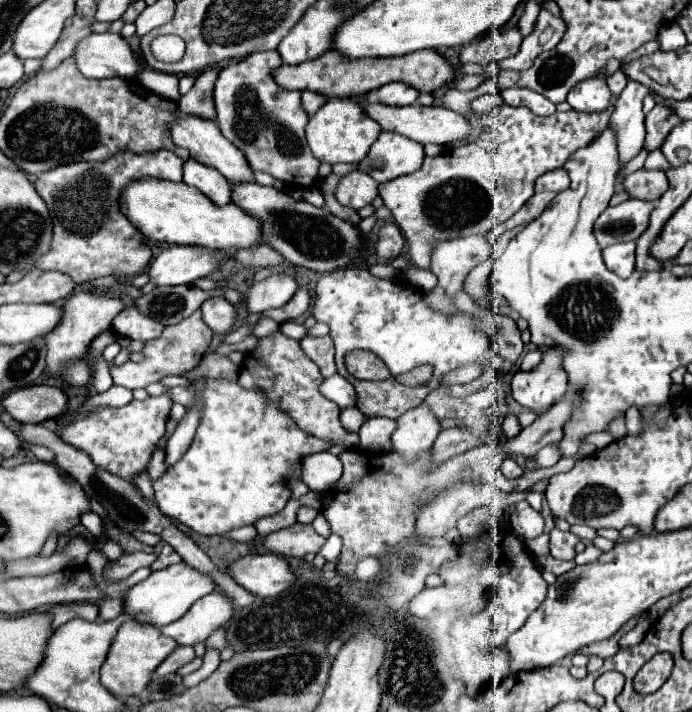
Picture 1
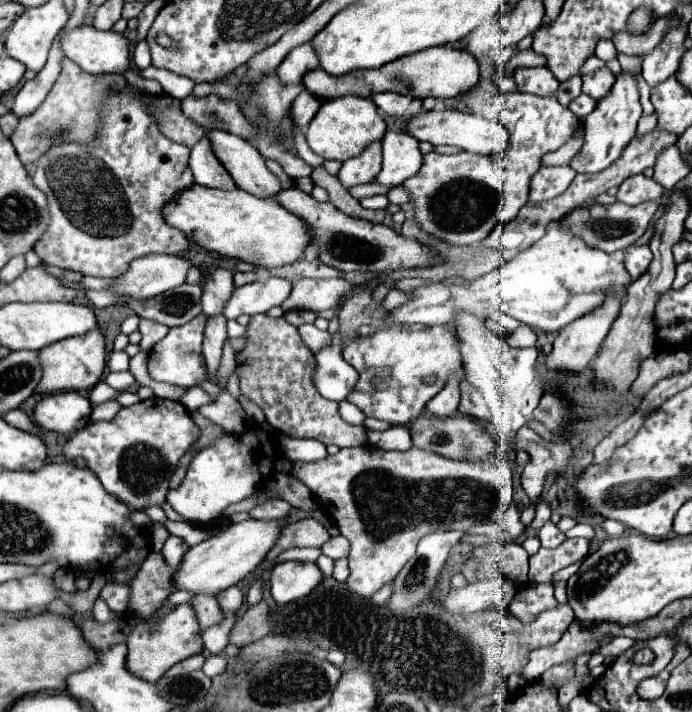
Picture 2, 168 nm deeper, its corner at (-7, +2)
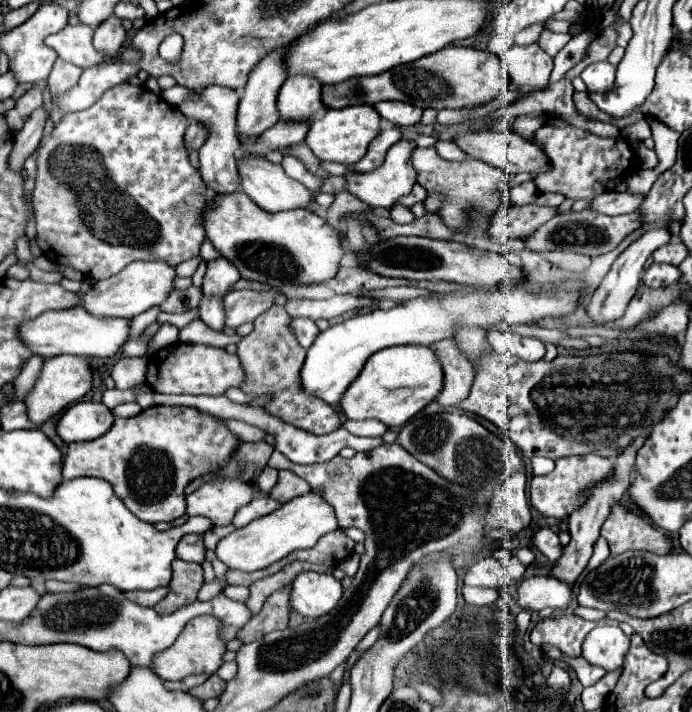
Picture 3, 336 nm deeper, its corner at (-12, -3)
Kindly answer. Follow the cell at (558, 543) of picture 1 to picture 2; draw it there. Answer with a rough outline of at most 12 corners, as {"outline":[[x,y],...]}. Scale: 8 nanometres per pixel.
{"outline":[[553,522],[539,532],[543,548],[557,548],[565,540]]}

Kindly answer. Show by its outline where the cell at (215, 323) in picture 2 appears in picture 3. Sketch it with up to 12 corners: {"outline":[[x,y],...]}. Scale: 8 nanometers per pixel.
{"outline":[[202,299],[200,319],[214,331],[222,331],[222,299]]}

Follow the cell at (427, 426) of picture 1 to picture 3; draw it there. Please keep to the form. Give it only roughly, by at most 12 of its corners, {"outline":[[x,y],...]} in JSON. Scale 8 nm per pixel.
{"outline":[[454,339],[432,343],[444,369],[438,403],[456,407],[470,393],[474,369]]}

